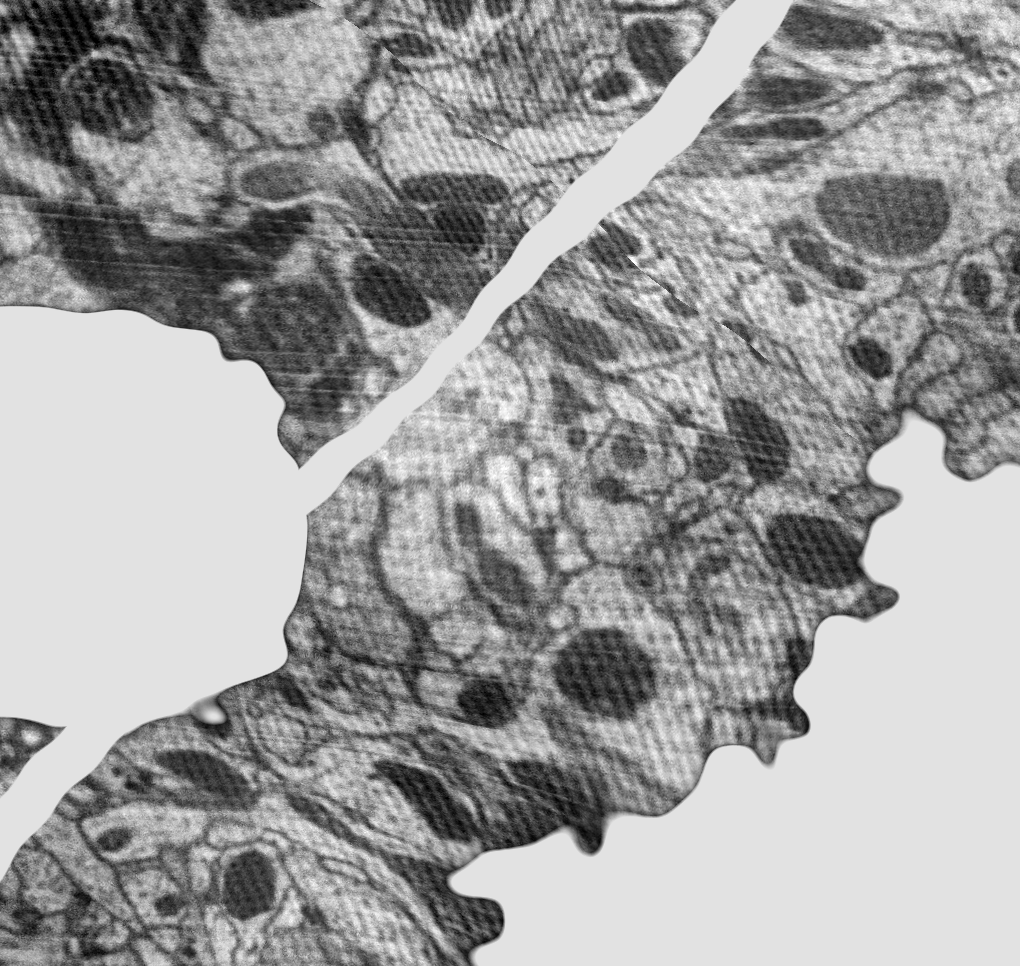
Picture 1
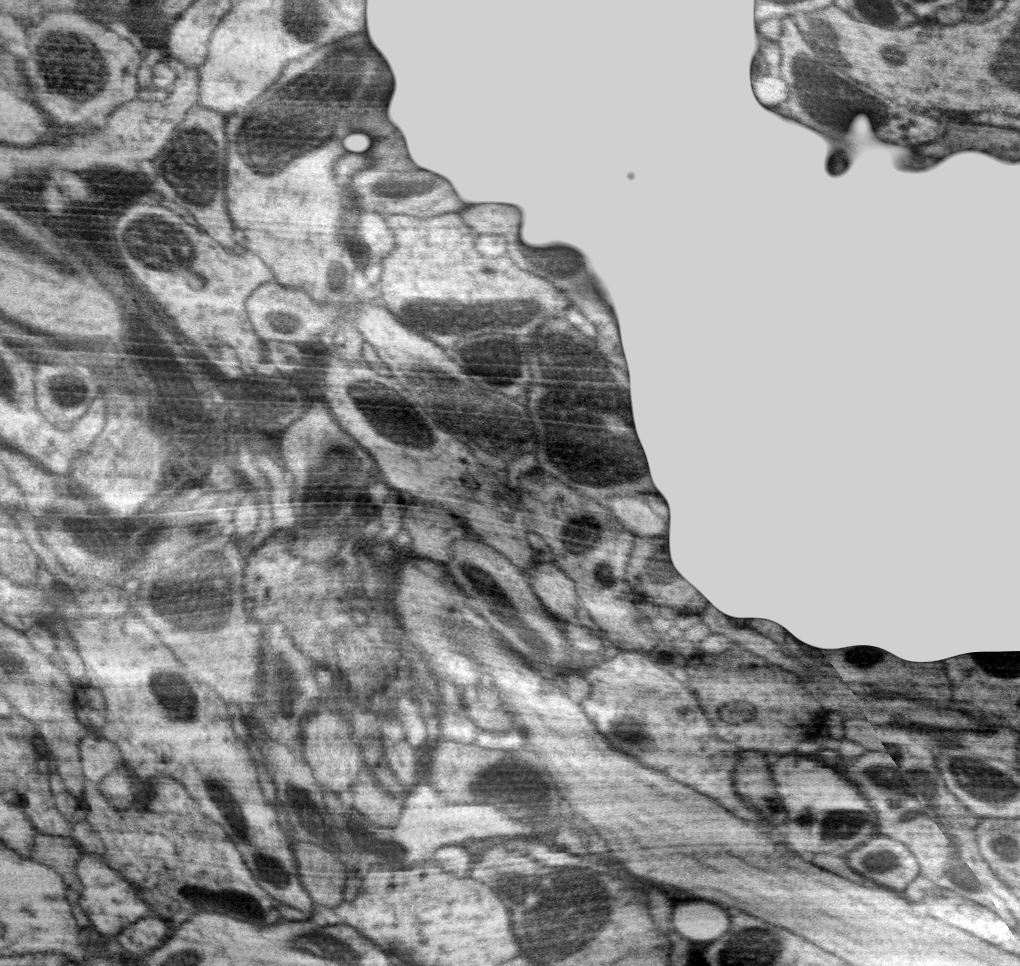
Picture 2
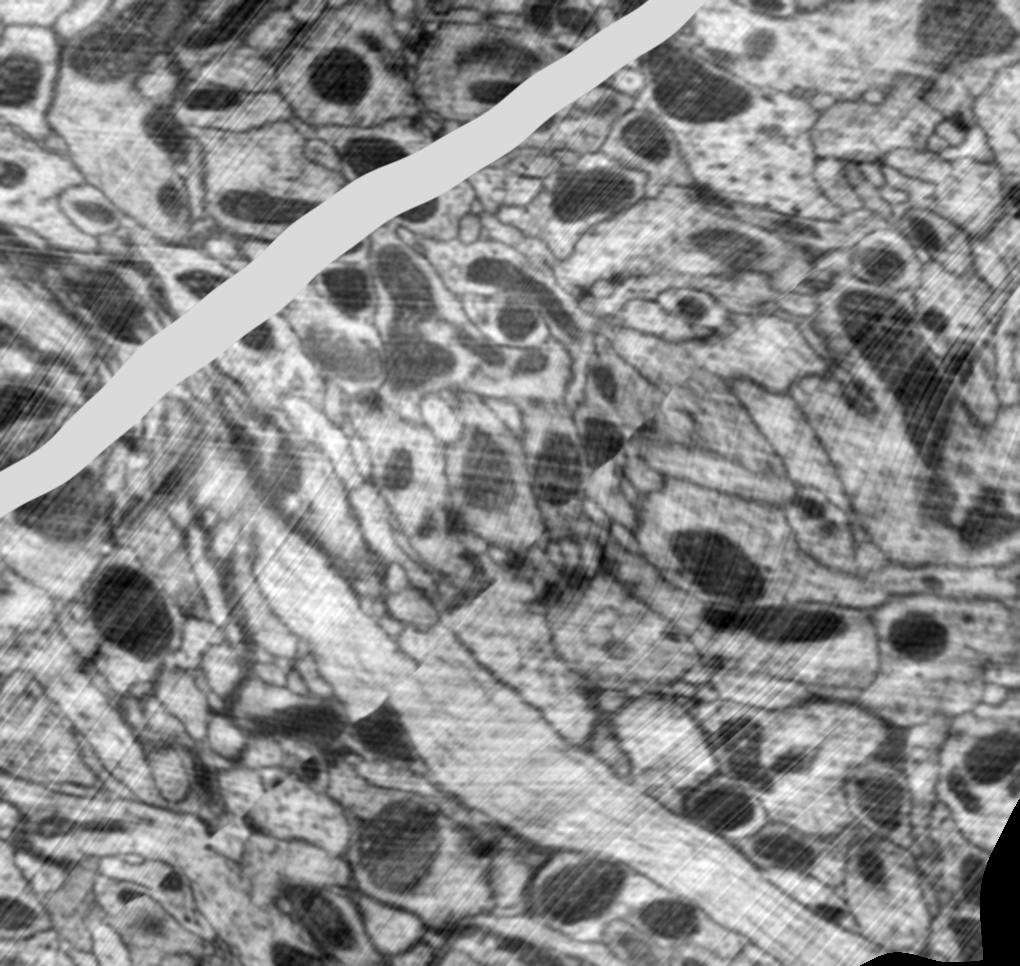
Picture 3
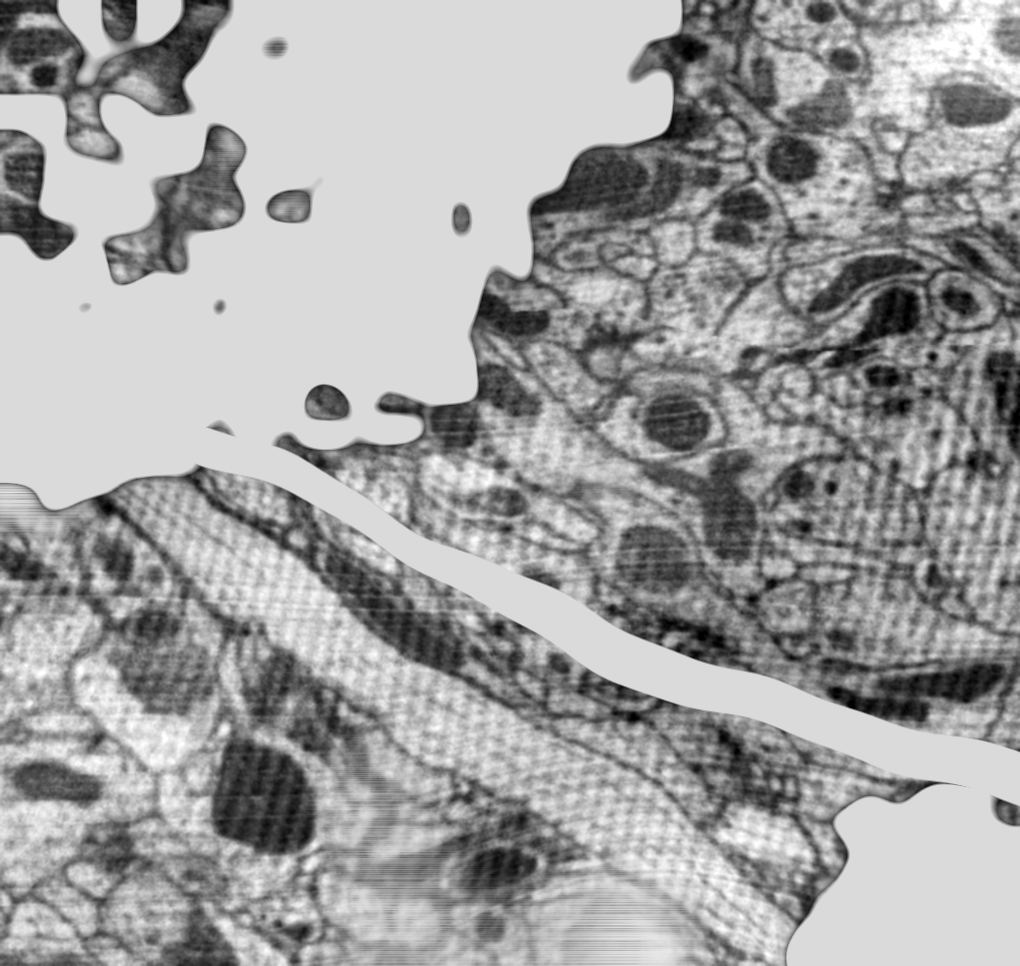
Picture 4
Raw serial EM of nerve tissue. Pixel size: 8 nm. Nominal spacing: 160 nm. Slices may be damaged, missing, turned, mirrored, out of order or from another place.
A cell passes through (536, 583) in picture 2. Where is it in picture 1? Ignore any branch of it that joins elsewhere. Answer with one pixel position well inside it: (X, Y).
(545, 486)

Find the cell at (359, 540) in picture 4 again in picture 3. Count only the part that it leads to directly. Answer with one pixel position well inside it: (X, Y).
(314, 425)

